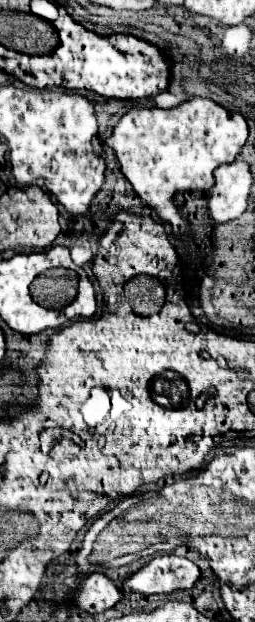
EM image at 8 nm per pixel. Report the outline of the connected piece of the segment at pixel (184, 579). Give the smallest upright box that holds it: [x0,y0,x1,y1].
[122,554,202,594]

